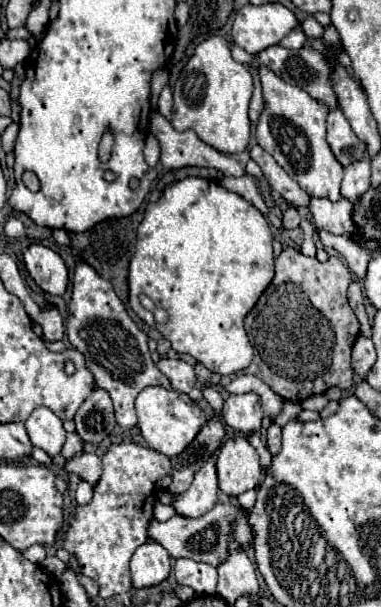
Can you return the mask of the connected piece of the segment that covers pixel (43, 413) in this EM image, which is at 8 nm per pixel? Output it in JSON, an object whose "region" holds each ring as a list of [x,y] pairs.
{"region":[[[37,407],[25,421],[25,427],[35,447],[43,449],[51,457],[61,453],[61,447],[65,443],[65,429],[63,421],[51,409]]]}

